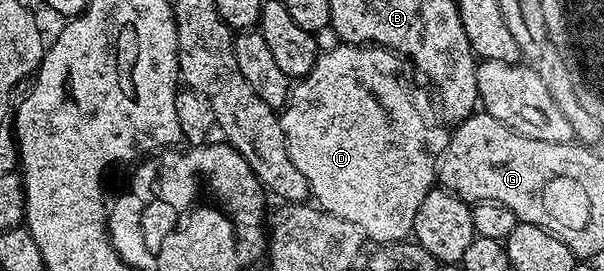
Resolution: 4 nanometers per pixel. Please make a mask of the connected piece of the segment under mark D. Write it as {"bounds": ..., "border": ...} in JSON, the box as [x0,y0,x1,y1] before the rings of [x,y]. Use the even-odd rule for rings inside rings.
{"bounds":[279,45,451,244],"border":[[[376,45],[337,46],[341,47],[322,50],[311,73],[292,84],[289,99],[279,111],[285,148],[299,173],[307,177],[318,208],[353,222],[365,237],[374,239],[374,244],[400,243],[412,236],[415,213],[438,182],[439,164],[449,150],[451,131],[435,106],[430,88],[420,87],[405,72],[402,56]]]}

